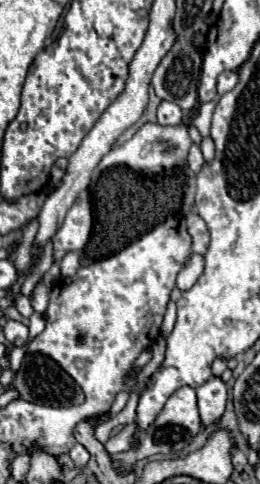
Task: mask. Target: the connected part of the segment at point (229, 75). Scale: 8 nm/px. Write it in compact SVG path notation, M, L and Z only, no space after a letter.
M224 71L218 79L218 93L224 95L228 91L232 91L238 85L238 73L236 71Z

